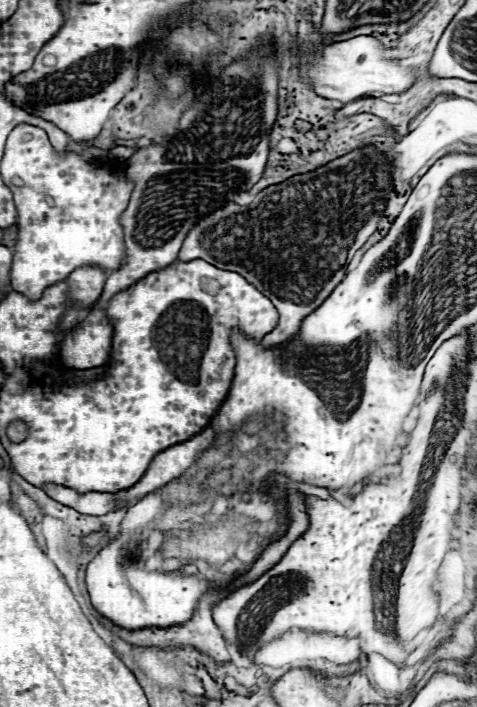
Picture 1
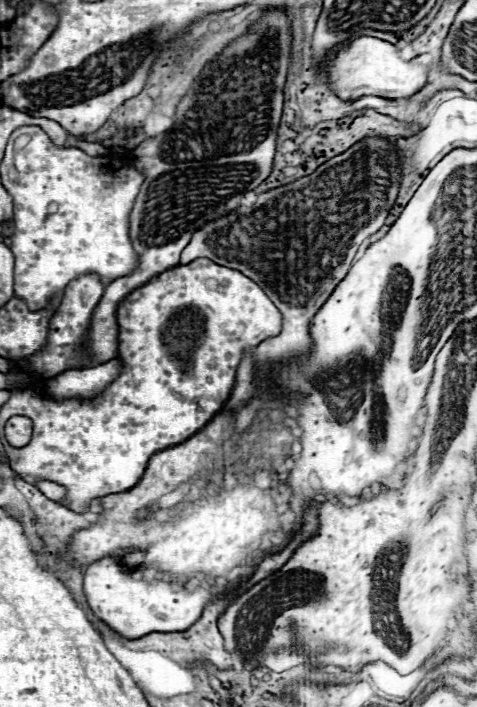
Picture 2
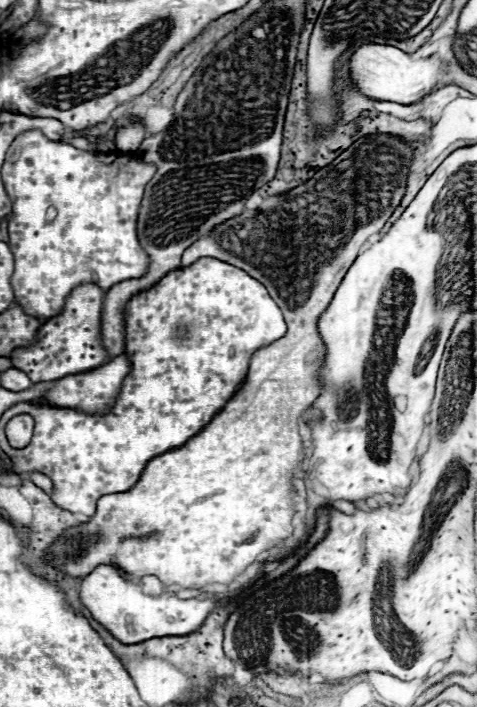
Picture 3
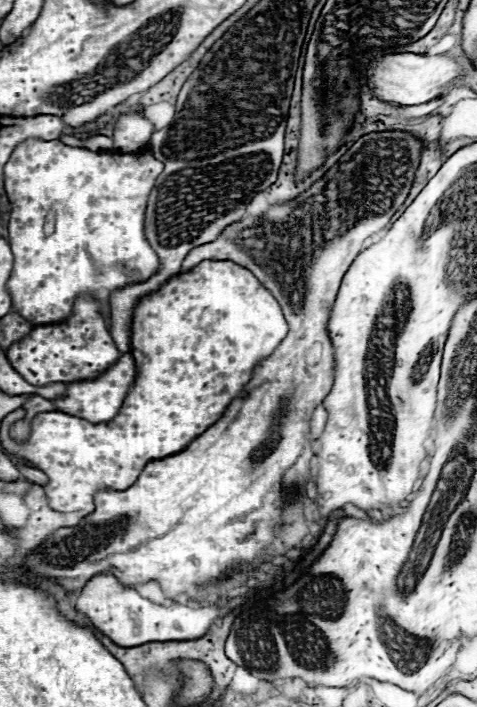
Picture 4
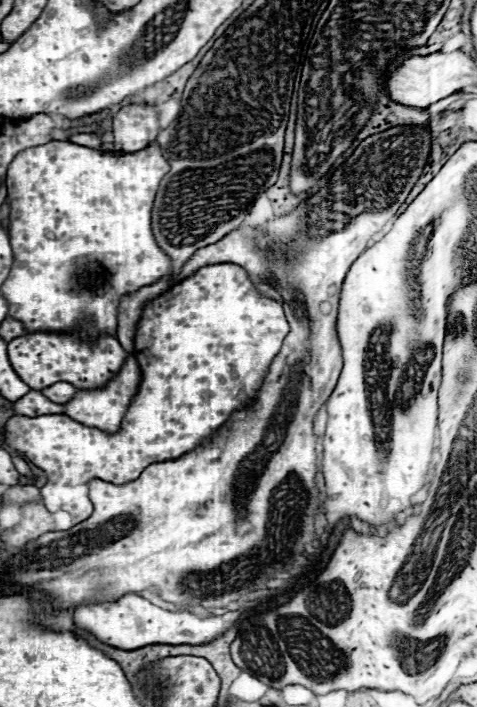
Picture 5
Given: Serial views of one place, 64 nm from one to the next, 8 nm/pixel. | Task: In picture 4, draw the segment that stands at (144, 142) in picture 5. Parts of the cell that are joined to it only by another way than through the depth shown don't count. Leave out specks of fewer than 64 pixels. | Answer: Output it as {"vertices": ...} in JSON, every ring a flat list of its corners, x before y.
{"vertices":[[140,112,124,114,114,124,114,148,118,152,138,152,150,140,154,126]]}

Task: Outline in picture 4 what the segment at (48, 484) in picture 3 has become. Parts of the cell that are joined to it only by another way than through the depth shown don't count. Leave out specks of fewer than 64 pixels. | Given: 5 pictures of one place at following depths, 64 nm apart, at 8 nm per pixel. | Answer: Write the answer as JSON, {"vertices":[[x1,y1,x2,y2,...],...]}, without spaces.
{"vertices":[[18,464,18,470,20,470,20,474,22,474,28,482,32,482,32,484,40,484,40,486,46,486,46,484,48,484,48,476,46,476,44,472,36,470,36,468,28,468,28,466,24,466,24,464]]}

